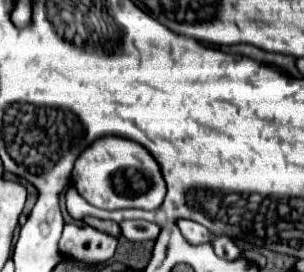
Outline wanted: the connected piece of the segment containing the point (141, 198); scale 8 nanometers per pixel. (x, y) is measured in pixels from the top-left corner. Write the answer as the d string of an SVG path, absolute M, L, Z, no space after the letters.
M104 136L92 142L78 156L70 182L88 204L102 210L120 210L120 208L156 210L166 194L166 184L150 152L138 146L136 142L118 136Z

